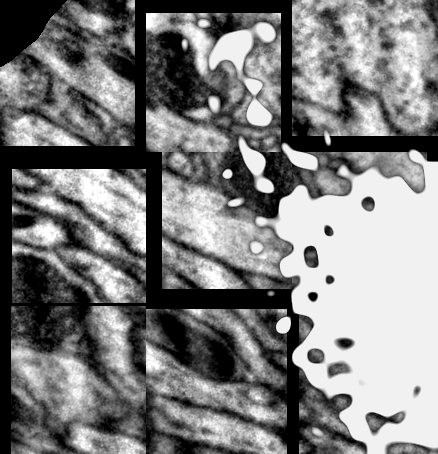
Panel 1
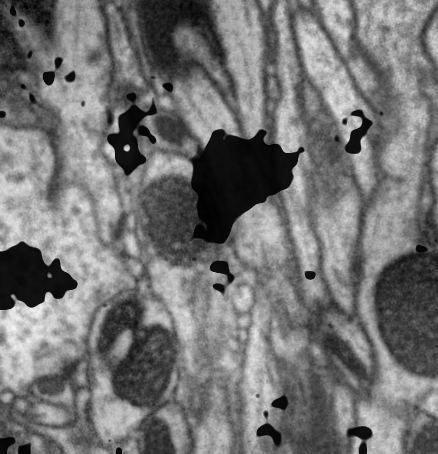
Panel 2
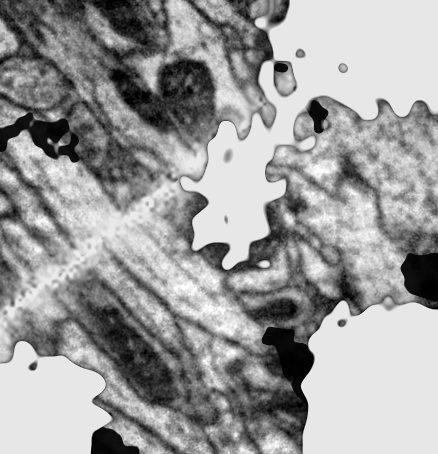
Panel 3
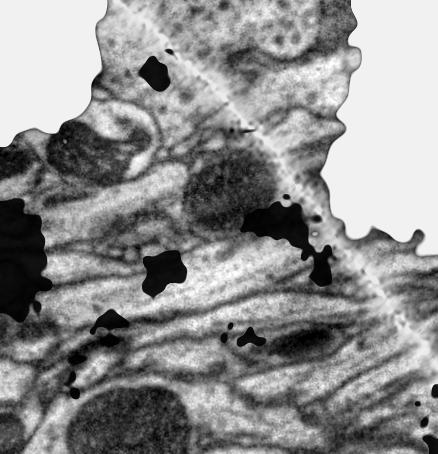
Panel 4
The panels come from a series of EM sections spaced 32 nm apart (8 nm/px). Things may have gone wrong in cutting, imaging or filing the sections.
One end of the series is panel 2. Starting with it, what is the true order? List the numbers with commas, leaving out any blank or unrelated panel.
2, 4, 1, 3

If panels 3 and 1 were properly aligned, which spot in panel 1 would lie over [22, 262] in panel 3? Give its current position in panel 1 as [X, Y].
[83, 279]

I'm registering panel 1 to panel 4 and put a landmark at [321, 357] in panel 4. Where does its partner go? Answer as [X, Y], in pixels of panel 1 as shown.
[207, 374]

